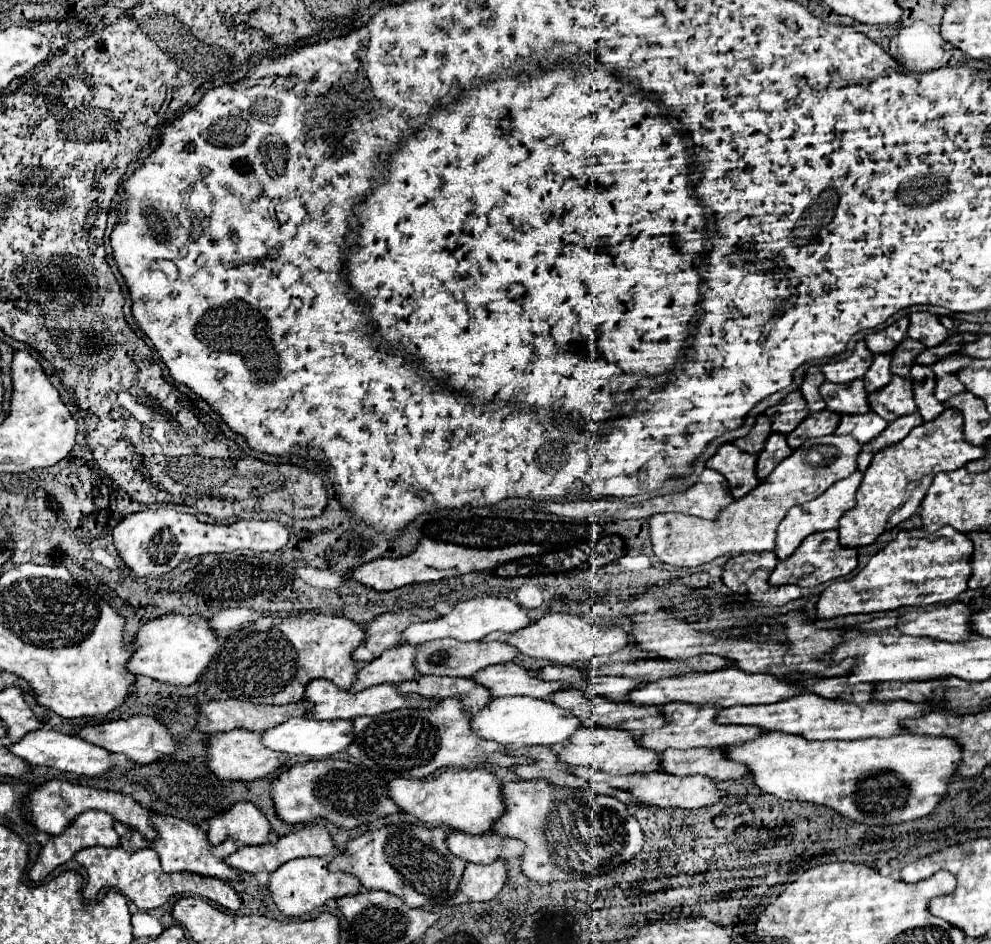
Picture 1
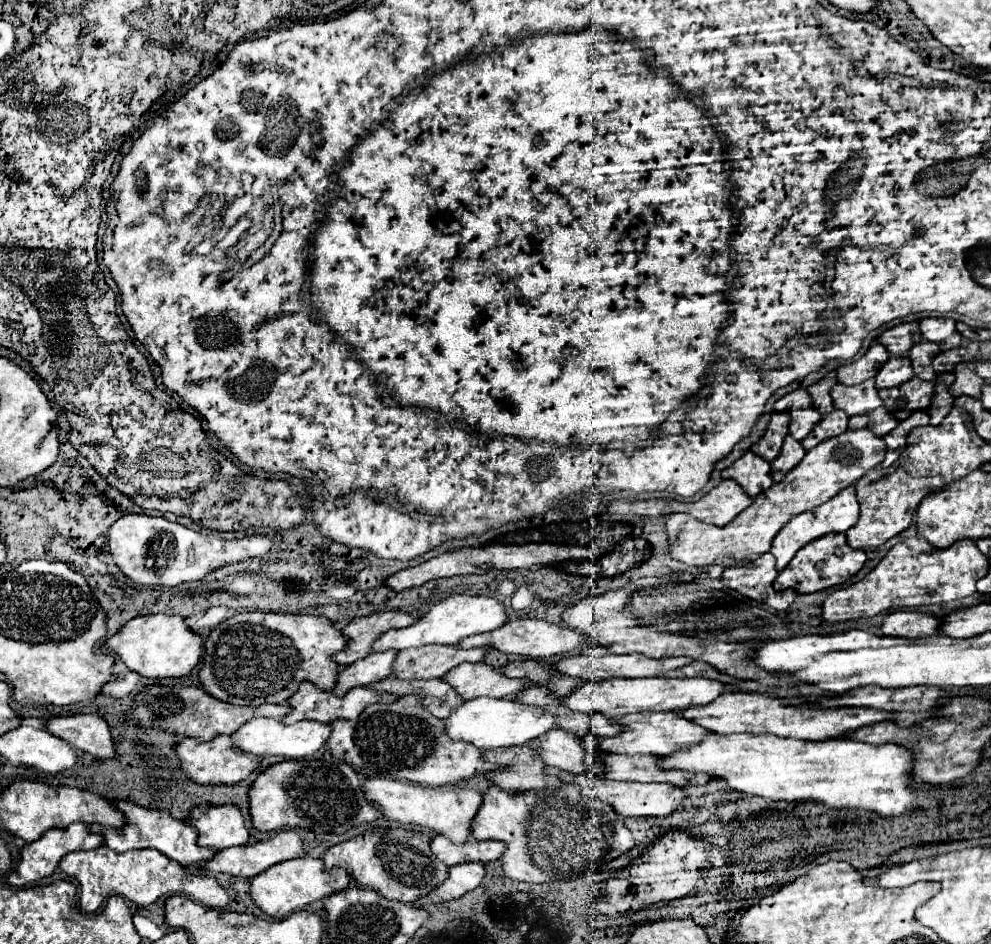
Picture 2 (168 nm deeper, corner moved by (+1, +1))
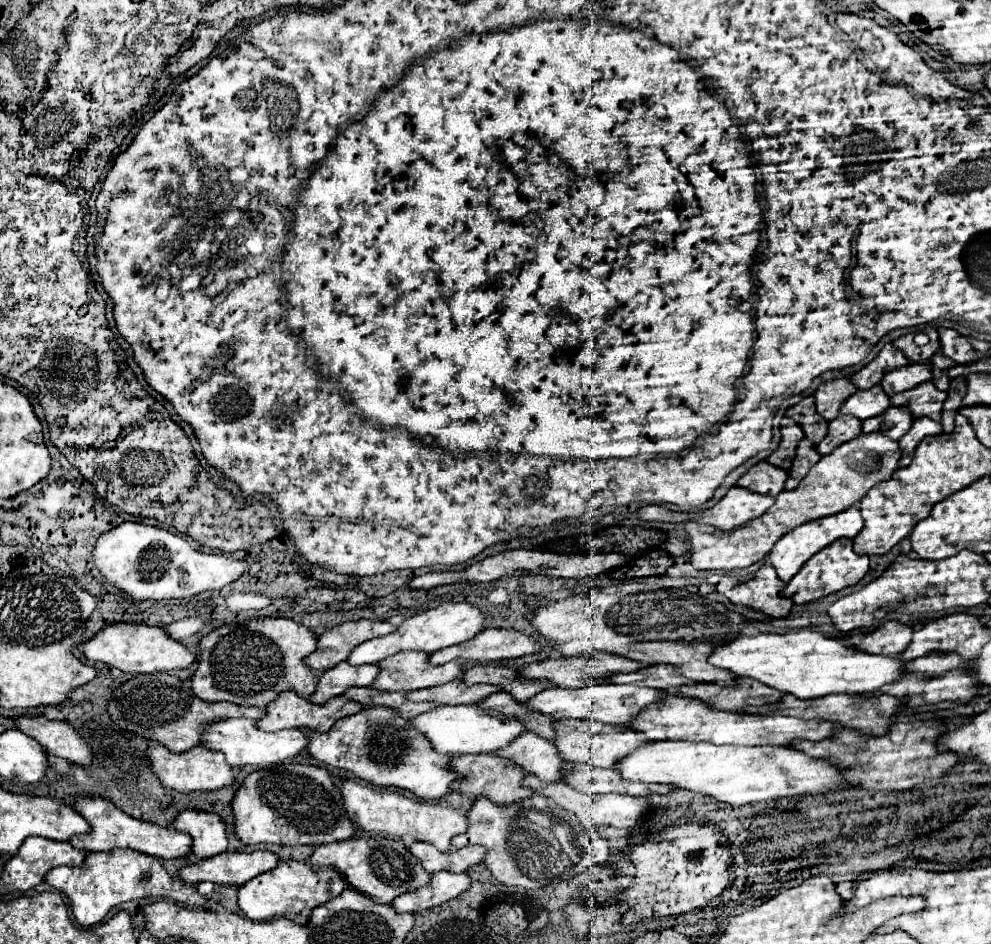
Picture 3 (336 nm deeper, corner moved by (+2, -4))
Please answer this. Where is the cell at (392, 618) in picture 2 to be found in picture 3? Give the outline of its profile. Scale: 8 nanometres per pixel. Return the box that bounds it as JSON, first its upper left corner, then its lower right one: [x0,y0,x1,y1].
[308,620,394,670]

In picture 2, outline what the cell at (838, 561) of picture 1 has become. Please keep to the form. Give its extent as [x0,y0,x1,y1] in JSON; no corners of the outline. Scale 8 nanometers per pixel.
[773,533,867,593]

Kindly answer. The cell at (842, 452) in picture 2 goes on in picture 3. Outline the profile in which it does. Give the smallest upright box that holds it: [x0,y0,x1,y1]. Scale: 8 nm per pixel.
[684,432,900,570]

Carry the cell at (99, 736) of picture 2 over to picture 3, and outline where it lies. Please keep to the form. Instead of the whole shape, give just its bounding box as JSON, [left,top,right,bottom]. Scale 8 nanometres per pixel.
[18,716,92,766]

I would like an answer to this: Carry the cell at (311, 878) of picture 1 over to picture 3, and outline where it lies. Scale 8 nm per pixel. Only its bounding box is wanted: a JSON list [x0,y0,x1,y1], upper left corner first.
[238,860,346,920]

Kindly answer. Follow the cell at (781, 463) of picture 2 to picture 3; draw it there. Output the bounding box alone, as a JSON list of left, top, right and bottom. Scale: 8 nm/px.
[786,438,820,490]

